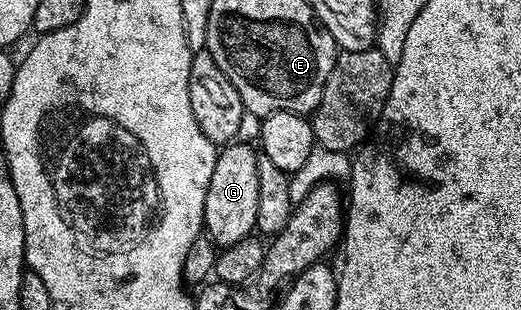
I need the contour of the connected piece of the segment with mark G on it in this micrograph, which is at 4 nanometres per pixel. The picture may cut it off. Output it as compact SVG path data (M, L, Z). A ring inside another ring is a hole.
M244 140L229 142L216 155L214 176L210 176L210 188L206 188L204 205L204 230L207 237L223 248L238 244L256 230L258 216L258 154Z

